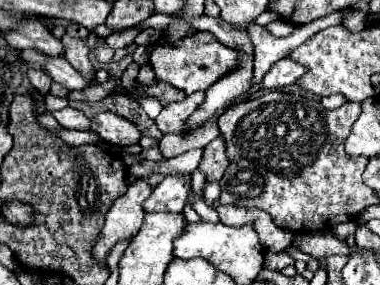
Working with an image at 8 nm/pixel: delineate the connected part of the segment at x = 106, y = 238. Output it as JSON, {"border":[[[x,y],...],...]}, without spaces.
{"border":[[[136,179],[128,187],[128,191],[120,199],[116,199],[116,203],[112,203],[110,211],[106,213],[106,223],[100,233],[100,239],[96,241],[96,247],[92,247],[96,263],[108,267],[106,261],[112,247],[120,241],[132,239],[140,231],[142,219],[146,215],[144,201],[148,199],[150,193],[152,193],[150,183],[146,179]]]}

